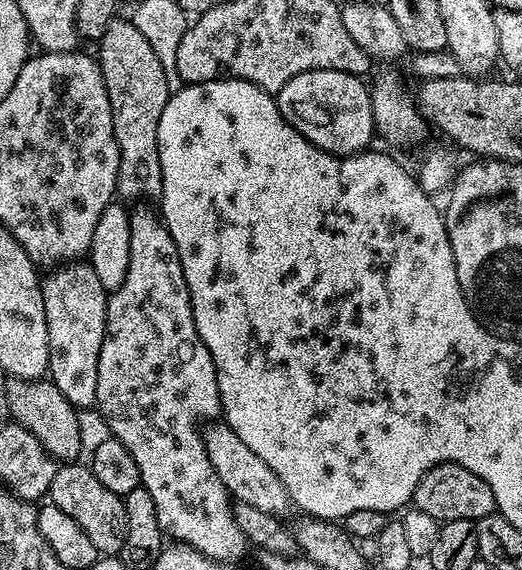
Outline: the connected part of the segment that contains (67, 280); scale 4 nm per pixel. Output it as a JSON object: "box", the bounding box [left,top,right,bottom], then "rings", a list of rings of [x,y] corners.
{"box":[42,260,109,408],"rings":[[[76,260],[52,269],[42,279],[45,320],[49,332],[49,382],[76,408],[94,407],[97,396],[97,364],[107,331],[109,292],[86,261]]]}

